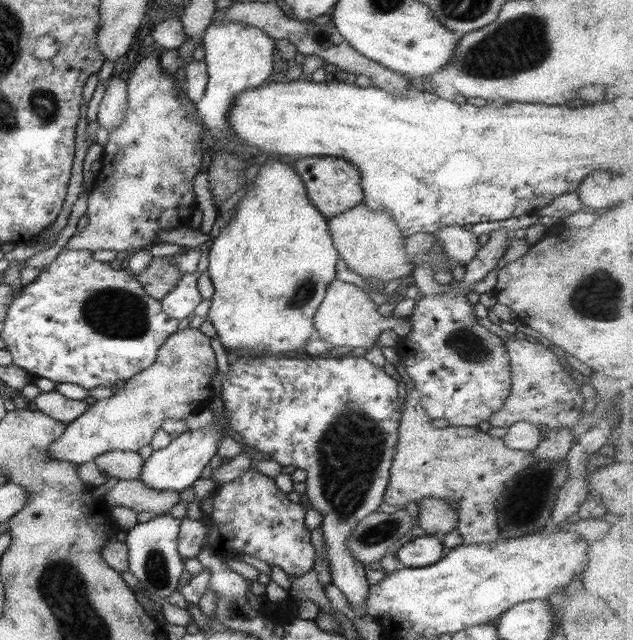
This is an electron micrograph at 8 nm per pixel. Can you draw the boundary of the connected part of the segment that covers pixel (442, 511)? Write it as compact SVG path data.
M442 498L421 499L417 505L420 508L419 526L424 528L428 535L437 532L447 535L456 528L459 516Z

